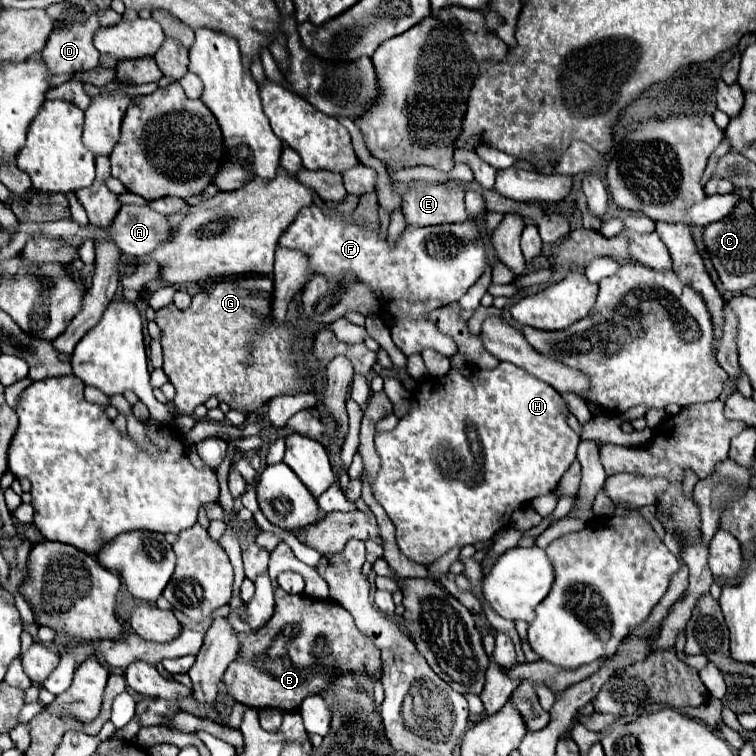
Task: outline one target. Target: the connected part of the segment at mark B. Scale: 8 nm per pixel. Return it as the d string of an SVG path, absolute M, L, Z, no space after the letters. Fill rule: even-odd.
M280 587L274 591L274 599L276 599L276 605L274 605L272 619L262 629L250 635L240 633L242 661L232 661L232 665L224 673L224 683L228 685L234 701L254 709L270 707L280 711L298 711L302 701L308 695L320 695L336 681L338 675L352 675L352 673L358 677L366 675L372 683L380 679L382 675L380 651L374 645L374 641L370 641L370 637L366 637L364 633L356 629L354 617L350 617L346 609L342 609L338 603L310 599L308 595L290 595ZM320 637L324 637L326 653L314 655L314 645Z

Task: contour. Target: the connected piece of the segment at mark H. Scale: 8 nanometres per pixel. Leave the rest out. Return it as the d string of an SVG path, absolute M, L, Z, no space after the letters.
M500 363L492 371L476 369L476 367L468 365L464 369L450 369L450 373L446 377L440 377L440 379L426 377L426 379L418 381L418 385L412 393L410 413L400 419L396 429L376 435L376 451L380 455L382 465L380 465L378 475L372 481L372 493L374 493L374 499L384 507L384 511L388 513L388 517L392 519L392 523L396 527L396 541L398 541L400 551L408 559L426 565L428 561L438 559L440 555L444 555L446 551L450 551L456 545L490 541L496 535L496 531L504 527L508 515L514 513L520 505L524 505L536 497L542 497L546 493L552 493L556 489L558 481L562 479L562 475L568 471L568 467L576 459L576 447L580 443L580 437L568 427L564 413L566 413L566 405L564 405L558 391L554 391L548 383L534 379L524 369L520 369L512 363Z

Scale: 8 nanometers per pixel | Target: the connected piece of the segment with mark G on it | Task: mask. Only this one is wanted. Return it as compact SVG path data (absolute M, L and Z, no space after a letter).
M236 277L228 281L204 283L202 291L192 297L192 305L186 311L176 309L176 305L168 305L156 311L156 323L162 331L164 373L176 387L174 415L190 415L212 395L228 403L230 409L254 413L278 395L296 395L304 391L306 379L298 373L296 355L292 351L292 343L296 341L298 333L288 323L272 327L272 293L272 277Z

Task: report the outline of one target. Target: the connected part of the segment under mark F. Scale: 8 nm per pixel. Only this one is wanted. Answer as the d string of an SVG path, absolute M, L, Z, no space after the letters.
M316 205L298 213L294 225L290 225L286 233L282 233L278 245L308 253L314 273L340 277L342 271L354 271L356 277L370 285L380 297L382 311L394 313L396 323L390 327L390 331L396 347L406 357L420 355L424 349L434 349L444 357L458 353L454 339L438 331L426 319L426 313L458 301L490 265L488 251L484 247L476 221L434 227L406 227L396 245L388 247L386 241L378 239L378 233L330 217Z

